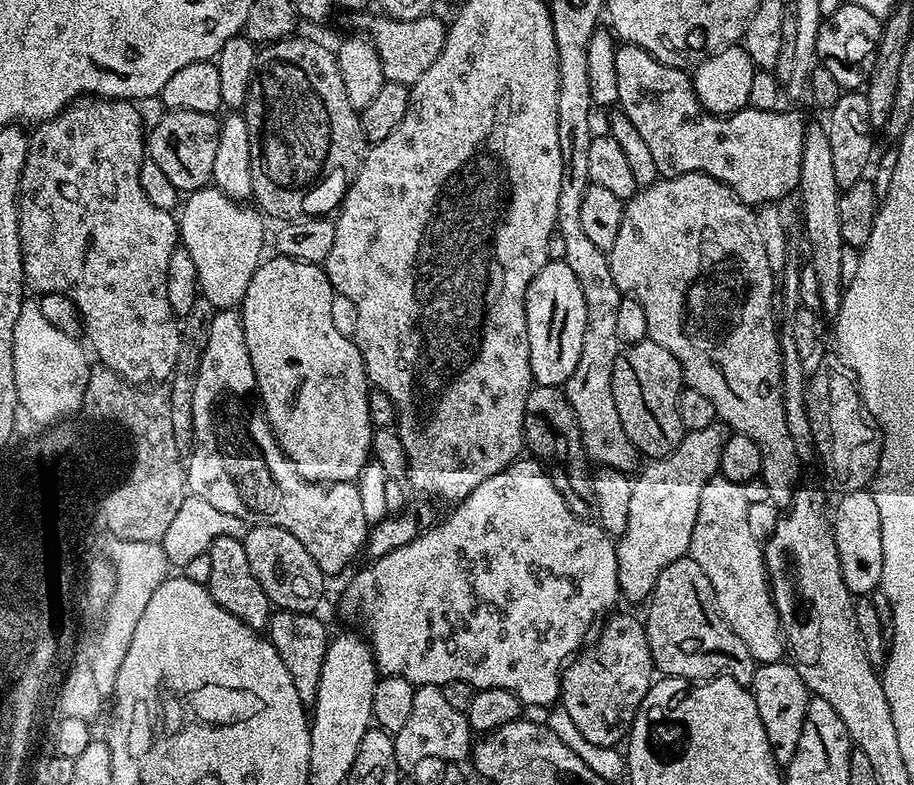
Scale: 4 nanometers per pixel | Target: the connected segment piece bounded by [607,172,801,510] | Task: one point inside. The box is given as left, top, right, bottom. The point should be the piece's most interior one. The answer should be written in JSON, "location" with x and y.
{"location":[688,249]}

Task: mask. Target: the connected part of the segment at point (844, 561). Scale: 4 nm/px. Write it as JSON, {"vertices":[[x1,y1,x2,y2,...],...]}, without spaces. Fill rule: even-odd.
{"vertices":[[871,491,846,492,834,504,832,532,836,536,838,558,842,566,842,582,853,597,864,598,877,591,882,578,882,518,878,514,878,502]]}

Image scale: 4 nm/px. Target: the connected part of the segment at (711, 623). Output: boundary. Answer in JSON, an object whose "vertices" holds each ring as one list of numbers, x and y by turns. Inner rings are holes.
{"vertices":[[686,555,670,562,654,586,647,601,648,616,643,617,644,629,650,642,650,654,657,673,677,676,689,682,712,680,715,676,728,676,734,682,751,685,758,667,746,650,746,642,730,630,728,623,716,609,714,586,702,571,702,566]]}

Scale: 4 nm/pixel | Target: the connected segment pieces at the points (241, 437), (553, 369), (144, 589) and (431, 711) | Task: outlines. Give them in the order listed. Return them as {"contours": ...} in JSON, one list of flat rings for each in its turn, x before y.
{"contours":[[[225,308,217,311,216,316,208,327,208,341,204,347,204,353,200,355,200,365,196,371,196,385,194,386,194,398,192,399,194,443,190,449,190,455,192,457,189,460,187,457,186,460,187,491,191,495,210,502,215,509,222,510,225,514,232,514,235,518,246,520,249,525,269,524,270,526,278,526,282,530,290,530,290,534,294,534,294,538,298,538,298,542,302,542,302,546,306,546,306,550,310,550,310,558,314,558,314,562,318,562,318,566,323,570,325,577,332,578,335,572,342,571,356,555,361,555,365,551,370,525,366,514,362,510,362,498,360,497,359,487,355,483,316,484,313,480,307,480,306,478,302,478,302,474,298,474,295,466,288,461,288,455,280,449,280,443,277,442,276,436,268,424,268,417,265,416,263,407,261,407,257,397,254,395,255,378,254,366,250,362,250,350,246,346,243,315,236,308]],[[549,260,546,266,542,266,542,270,538,270,538,274,534,274,526,290,524,305,526,306,526,334,530,338,530,370,533,381,546,386,562,386,570,378,570,374,574,374,574,366,578,366,578,354,582,354,582,338,586,334,586,298,582,298,582,286,578,286,578,278,574,278,574,270,570,270,565,260]],[[119,542,108,544,106,550,106,559,112,565,120,587,116,591,116,600,112,600,112,612,108,612,108,628,104,628,100,652,96,652,96,688,104,688,104,692,112,696,116,690,118,666,122,666,126,650,130,650,130,638,134,638,138,620,142,618,154,590,158,590,158,586,162,586,162,582,169,579,170,565,166,550,159,543]],[[423,684,416,689,413,709,402,730,395,733,395,758,400,767,412,762,438,758,444,762,460,762,471,753,474,736,468,724,467,715,455,710,446,701,443,689,439,685]]]}

